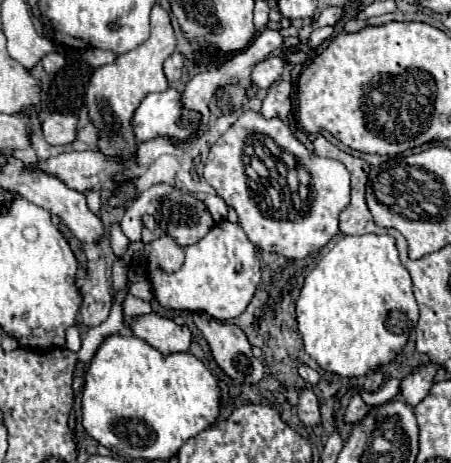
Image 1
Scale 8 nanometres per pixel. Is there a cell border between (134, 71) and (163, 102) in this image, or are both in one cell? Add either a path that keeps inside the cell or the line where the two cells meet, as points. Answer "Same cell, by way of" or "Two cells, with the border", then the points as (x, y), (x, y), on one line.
Two cells, with the border (136, 142), (131, 125), (134, 112), (147, 95), (166, 91), (169, 85)

